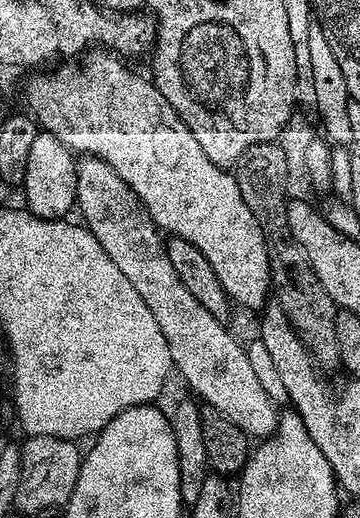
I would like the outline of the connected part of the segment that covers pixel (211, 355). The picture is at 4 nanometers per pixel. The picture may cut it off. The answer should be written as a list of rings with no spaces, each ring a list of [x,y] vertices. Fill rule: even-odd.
[[[84,156],[76,167],[75,204],[87,232],[101,243],[105,255],[117,263],[117,271],[133,283],[133,291],[137,291],[137,295],[145,299],[145,307],[153,311],[153,319],[157,319],[157,327],[161,327],[161,335],[165,335],[165,343],[169,343],[174,372],[187,380],[188,387],[196,393],[194,396],[204,406],[225,415],[229,423],[237,423],[248,438],[270,437],[279,426],[281,413],[275,410],[254,363],[223,326],[224,322],[205,311],[205,307],[185,291],[185,283],[177,279],[177,270],[169,263],[161,231],[129,183],[101,159]]]

